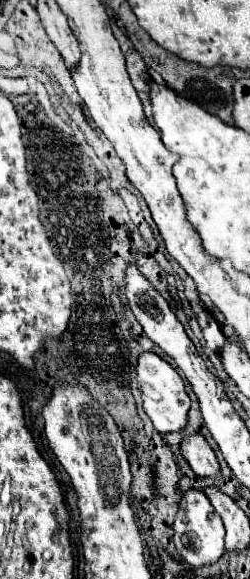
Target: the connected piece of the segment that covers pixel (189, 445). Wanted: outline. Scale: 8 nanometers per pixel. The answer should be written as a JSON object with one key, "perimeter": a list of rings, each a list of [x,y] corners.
{"perimeter":[[[200,432],[184,436],[182,442],[180,442],[180,452],[198,476],[202,476],[202,478],[222,478],[216,454]]]}

